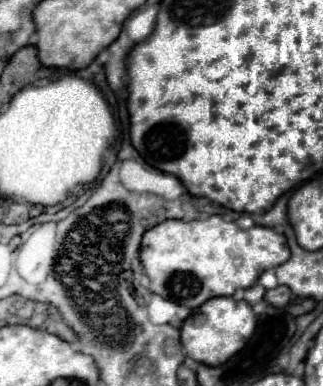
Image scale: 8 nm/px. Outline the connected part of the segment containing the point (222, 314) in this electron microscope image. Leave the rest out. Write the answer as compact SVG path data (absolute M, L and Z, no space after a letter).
M215 296L207 300L203 306L195 308L191 316L183 322L181 326L183 352L195 362L201 362L207 366L221 366L245 346L245 342L255 332L255 324L257 324L255 312L245 300L237 302L231 296Z

